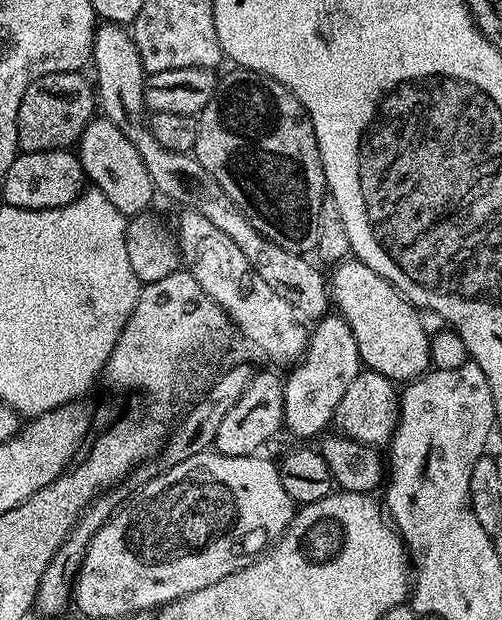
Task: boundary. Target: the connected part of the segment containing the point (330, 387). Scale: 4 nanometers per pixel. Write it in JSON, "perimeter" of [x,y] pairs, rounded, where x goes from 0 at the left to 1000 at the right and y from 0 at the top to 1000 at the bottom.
{"perimeter":[[[655,503],[629,521],[631,527],[616,532],[616,556],[608,560],[606,579],[582,592],[576,610],[566,611],[568,631],[564,632],[564,682],[570,695],[578,694],[592,706],[629,708],[641,698],[639,692],[661,682],[667,658],[675,658],[675,645],[683,645],[683,632],[699,621],[699,613],[719,602],[723,585],[715,574],[715,561],[707,555],[707,535],[691,523],[691,516],[677,505]]]}

